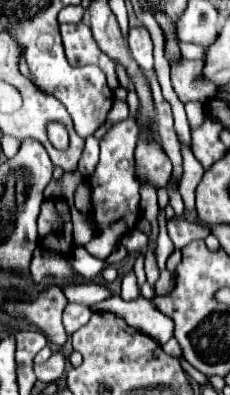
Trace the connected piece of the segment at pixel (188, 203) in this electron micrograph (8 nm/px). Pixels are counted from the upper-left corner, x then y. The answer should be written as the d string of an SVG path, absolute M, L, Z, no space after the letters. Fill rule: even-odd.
M181 145L181 153L183 153L183 177L181 177L181 185L179 185L179 193L183 197L185 209L193 211L195 209L195 189L199 185L199 179L203 177L203 167L201 163L195 159L195 155L191 153L189 147Z

